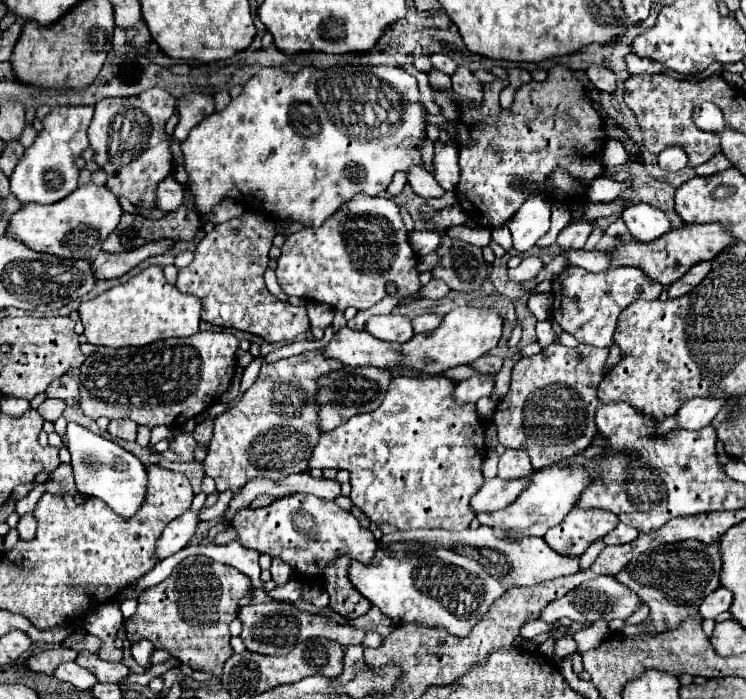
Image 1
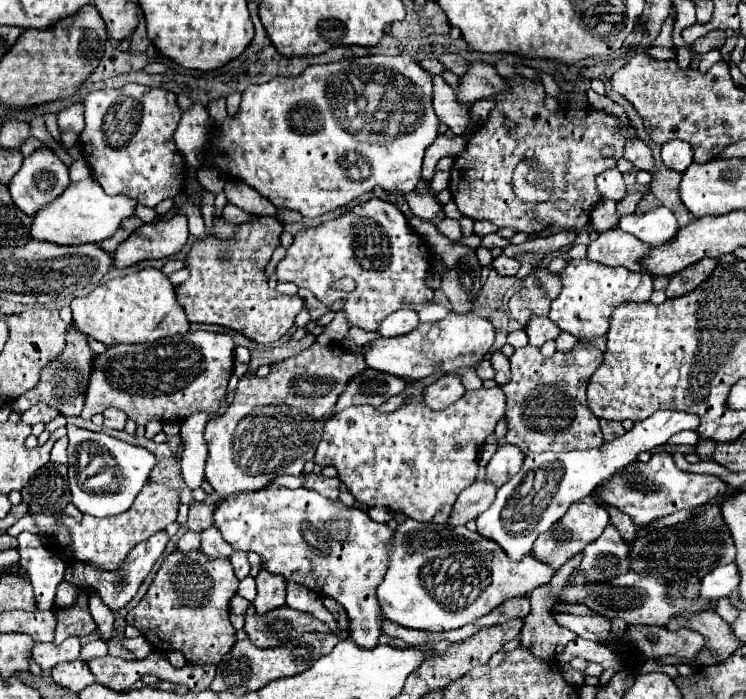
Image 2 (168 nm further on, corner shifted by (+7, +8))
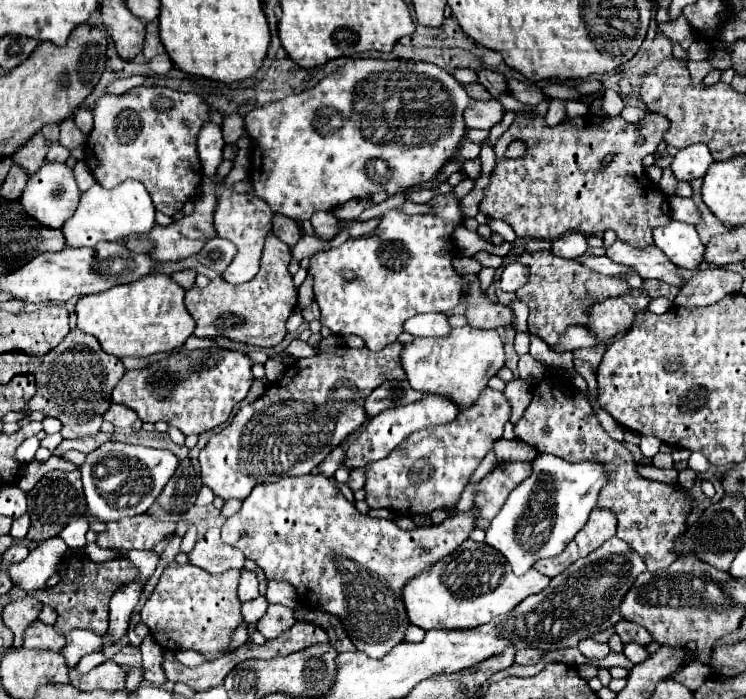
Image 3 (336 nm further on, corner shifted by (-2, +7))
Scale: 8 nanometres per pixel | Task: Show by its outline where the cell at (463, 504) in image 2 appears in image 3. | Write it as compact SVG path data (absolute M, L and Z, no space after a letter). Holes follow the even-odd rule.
M308 474L300 478L282 478L276 484L256 486L256 490L244 498L242 508L222 526L222 540L242 550L246 558L254 560L268 580L290 582L296 588L298 602L302 606L340 616L352 644L370 658L382 658L402 642L406 626L410 624L400 600L404 580L420 574L424 566L438 562L456 550L476 528L476 516L478 510L470 508L468 512L456 512L438 526L402 530L392 520L360 514L328 478Z

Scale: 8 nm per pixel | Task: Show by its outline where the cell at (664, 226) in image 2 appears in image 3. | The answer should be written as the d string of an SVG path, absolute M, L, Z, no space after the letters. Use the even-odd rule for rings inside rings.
M672 220L666 226L654 230L654 244L682 268L696 268L702 262L704 244L698 238L698 232L692 224Z

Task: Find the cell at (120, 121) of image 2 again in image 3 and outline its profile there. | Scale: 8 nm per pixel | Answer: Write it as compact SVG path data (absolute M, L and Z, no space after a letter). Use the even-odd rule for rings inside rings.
M138 86L120 96L102 96L94 110L94 128L86 138L84 162L98 184L116 188L132 178L146 186L154 206L162 214L176 214L186 200L196 198L202 170L196 154L196 134L208 118L206 102L188 92L158 86Z

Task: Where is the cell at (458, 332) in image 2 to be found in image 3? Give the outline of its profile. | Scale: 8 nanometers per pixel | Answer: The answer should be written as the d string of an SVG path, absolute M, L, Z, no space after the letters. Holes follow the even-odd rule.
M472 326L452 328L444 338L416 338L402 346L402 370L414 390L424 394L440 394L454 400L460 408L470 406L488 380L504 366L504 344L496 330L478 330Z

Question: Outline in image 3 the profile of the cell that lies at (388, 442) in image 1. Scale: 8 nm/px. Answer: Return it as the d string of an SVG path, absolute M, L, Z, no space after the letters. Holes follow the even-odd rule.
M484 388L472 406L458 412L454 422L412 432L386 458L364 466L368 506L412 514L430 514L434 510L454 512L474 470L492 450L494 442L502 438L510 412L512 408L504 392Z

